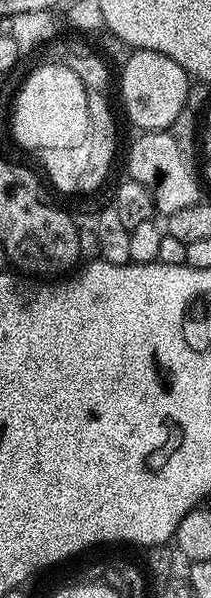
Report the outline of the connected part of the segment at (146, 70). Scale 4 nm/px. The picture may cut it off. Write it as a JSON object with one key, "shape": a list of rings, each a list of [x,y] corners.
{"shape":[[[134,50],[125,63],[120,64],[121,103],[135,126],[146,131],[169,131],[175,117],[190,102],[189,83],[191,76],[182,67],[175,65],[171,57],[158,51]]]}

